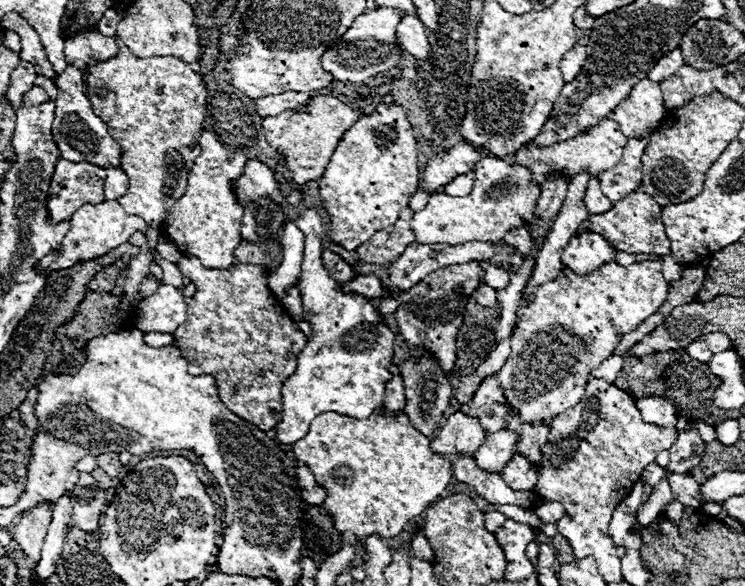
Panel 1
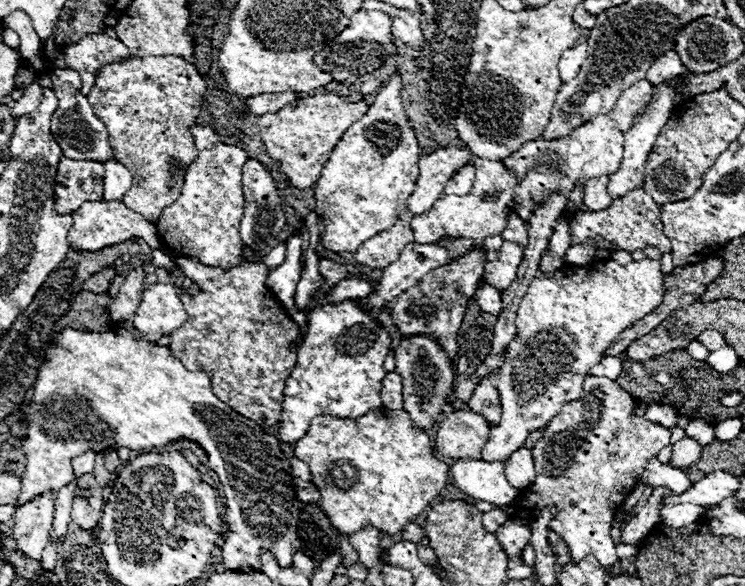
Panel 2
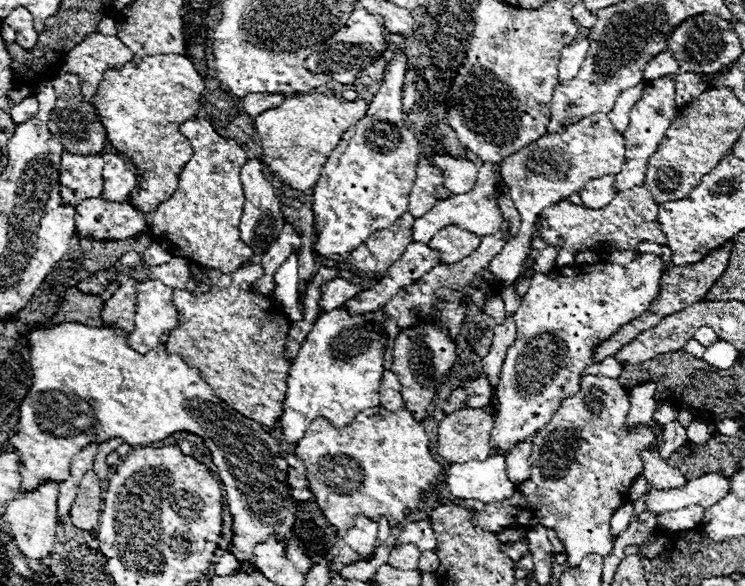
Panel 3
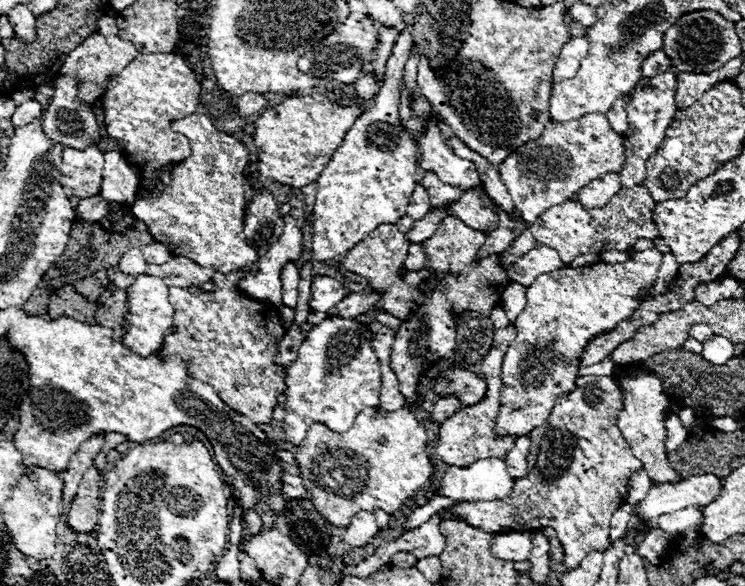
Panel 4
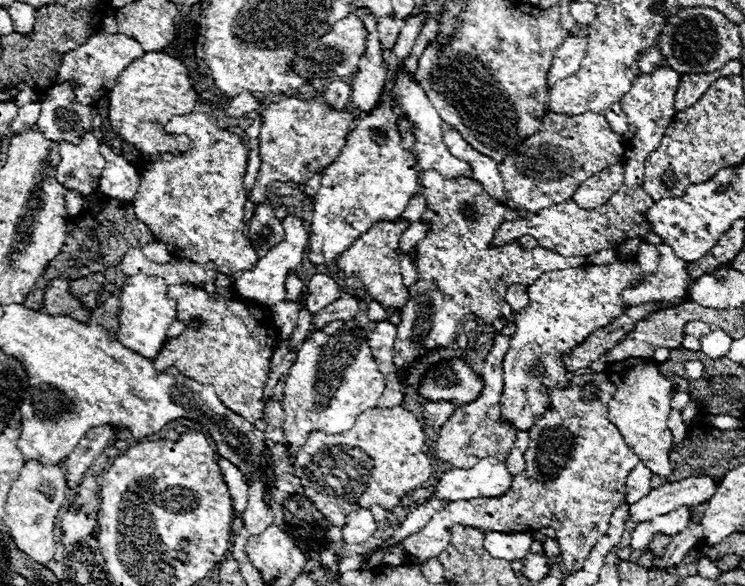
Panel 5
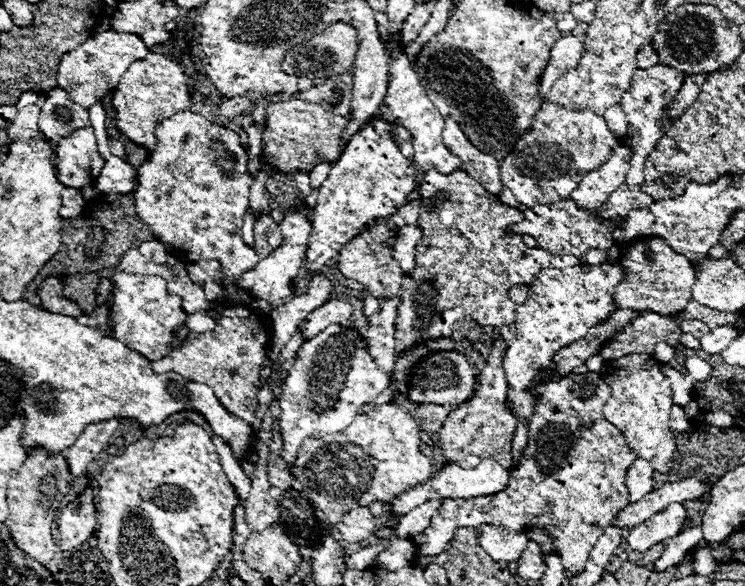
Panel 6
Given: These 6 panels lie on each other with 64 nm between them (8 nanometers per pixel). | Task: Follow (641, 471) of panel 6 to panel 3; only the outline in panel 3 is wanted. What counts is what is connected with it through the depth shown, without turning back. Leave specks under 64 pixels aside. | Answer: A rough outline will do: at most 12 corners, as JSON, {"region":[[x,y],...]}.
{"region":[[640,474],[630,486],[628,502],[636,502],[650,490],[648,480]]}

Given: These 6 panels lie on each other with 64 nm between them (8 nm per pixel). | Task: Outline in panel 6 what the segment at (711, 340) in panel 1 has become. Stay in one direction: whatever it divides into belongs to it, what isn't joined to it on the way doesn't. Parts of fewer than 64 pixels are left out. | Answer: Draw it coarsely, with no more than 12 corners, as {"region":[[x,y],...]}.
{"region":[[682,320],[684,332],[698,336],[708,330],[700,320]]}

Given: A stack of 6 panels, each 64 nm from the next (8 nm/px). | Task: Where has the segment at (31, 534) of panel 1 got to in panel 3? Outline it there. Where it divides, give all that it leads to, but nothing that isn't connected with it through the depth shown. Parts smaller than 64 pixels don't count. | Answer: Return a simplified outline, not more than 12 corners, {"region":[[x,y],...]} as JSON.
{"region":[[58,482],[4,504],[18,550],[34,560],[54,550]]}

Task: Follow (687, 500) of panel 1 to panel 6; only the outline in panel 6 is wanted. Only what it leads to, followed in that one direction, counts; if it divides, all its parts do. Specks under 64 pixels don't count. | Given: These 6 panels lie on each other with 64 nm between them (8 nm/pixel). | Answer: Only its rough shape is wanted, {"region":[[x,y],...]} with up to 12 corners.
{"region":[[650,354],[608,362],[604,416],[670,472],[672,391]]}

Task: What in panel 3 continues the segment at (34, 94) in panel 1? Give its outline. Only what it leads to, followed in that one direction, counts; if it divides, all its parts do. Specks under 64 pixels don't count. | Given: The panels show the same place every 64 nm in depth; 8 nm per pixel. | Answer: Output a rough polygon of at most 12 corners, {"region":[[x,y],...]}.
{"region":[[34,90],[10,110],[14,124],[30,120],[38,112]]}

